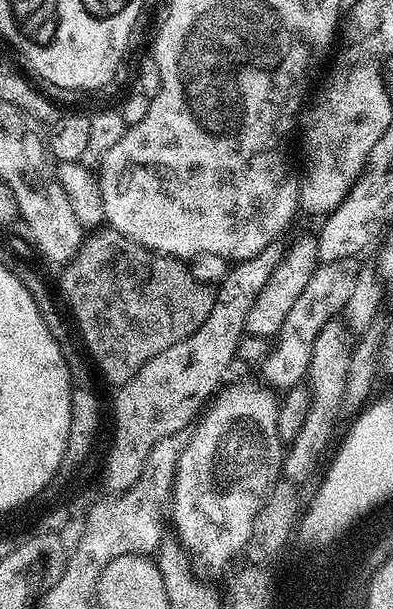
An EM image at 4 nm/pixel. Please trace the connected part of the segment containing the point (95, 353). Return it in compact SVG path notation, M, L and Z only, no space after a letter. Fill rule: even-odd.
M101 226L85 235L75 258L63 265L61 272L64 273L60 276L60 288L80 327L80 336L88 347L87 355L90 360L92 355L97 370L112 386L134 378L134 374L138 374L154 354L162 354L162 350L174 346L174 342L182 342L182 338L190 338L190 334L206 322L210 306L214 306L216 301L215 291L209 285L196 281L179 259L149 252L110 226Z

